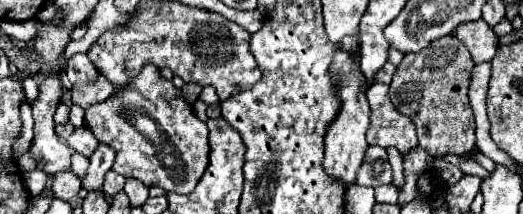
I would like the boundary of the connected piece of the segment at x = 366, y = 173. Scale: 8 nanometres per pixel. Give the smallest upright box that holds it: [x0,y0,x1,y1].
[356,147,392,187]

